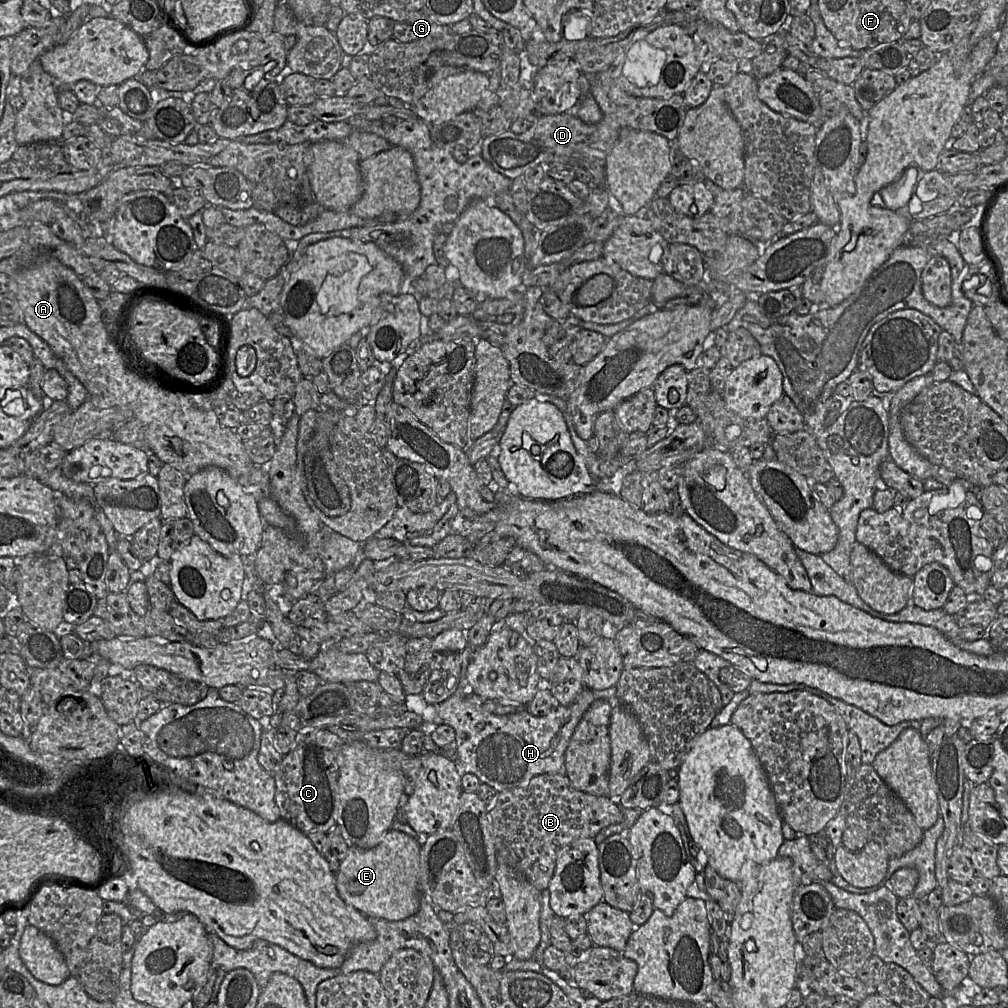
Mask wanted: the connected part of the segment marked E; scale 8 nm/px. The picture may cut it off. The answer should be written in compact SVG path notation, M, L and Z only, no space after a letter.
M393 829L388 830L374 848L349 846L345 859L335 873L340 898L367 917L399 921L414 915L420 905L421 847L417 839Z

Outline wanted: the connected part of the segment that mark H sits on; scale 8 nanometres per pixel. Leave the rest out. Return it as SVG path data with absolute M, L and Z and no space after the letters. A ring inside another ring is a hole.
M469 644L460 652L459 686L448 699L430 704L422 694L406 694L406 708L422 717L427 730L432 725L450 725L456 734L457 759L454 763L458 772L461 776L464 773L476 775L481 783L489 785L497 793L523 787L541 774L566 775L565 752L575 728L594 701L603 699L610 702L610 694L585 687L573 703L567 706L555 703L550 712L542 717L536 717L526 709L495 715L483 709L484 699L474 693L466 679L473 653Z

